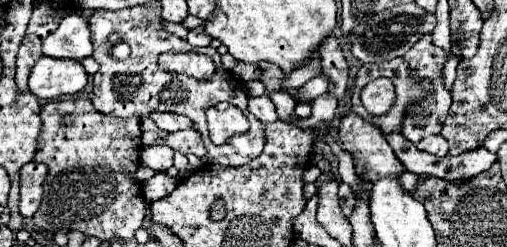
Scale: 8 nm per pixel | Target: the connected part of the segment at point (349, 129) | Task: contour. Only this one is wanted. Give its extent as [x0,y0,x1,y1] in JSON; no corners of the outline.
[338,112,404,182]

